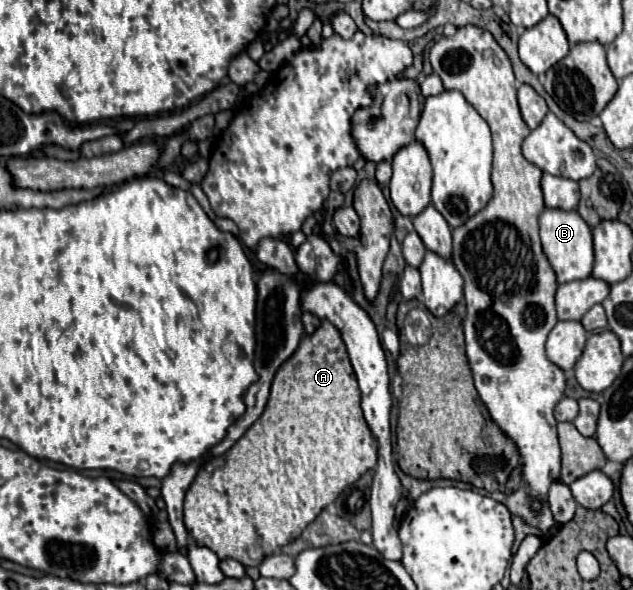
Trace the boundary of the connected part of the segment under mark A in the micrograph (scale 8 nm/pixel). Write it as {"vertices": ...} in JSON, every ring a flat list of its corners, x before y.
{"vertices":[[324,319,314,335,304,335,302,337,300,347,278,369,278,373,276,373,276,377,272,381,272,391,270,391,270,399,268,399,268,405,266,405,264,413,244,433,244,437,238,439,234,443,234,447,224,453,224,463,222,463,222,457,216,457,216,459,212,459,210,463,206,463,198,471,198,475,194,477,194,483,186,491,186,499,184,499,184,525,188,529,188,535,196,541,196,545,212,549,218,555,220,561,236,559,236,561,240,561,246,567,258,567,266,557,270,557,274,551,278,551,278,547,284,547,284,545,292,543,294,539,298,539,302,535,302,531,308,527,308,523,312,523,326,505,334,503,336,497,346,487,354,485,368,469,375,468,375,466,376,447,374,447,374,439,370,439,370,429,366,427,366,421,362,419,362,409,358,407,358,381,354,379,354,369,350,367,346,345,342,343,342,337,338,335,338,329,330,321]]}

